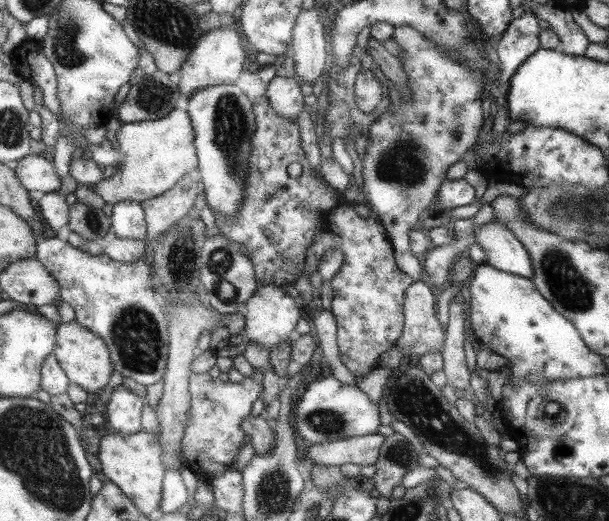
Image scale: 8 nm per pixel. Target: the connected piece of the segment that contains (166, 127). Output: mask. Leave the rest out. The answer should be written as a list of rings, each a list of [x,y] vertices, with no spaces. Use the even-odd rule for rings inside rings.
[[[184,108],[172,110],[164,119],[122,123],[112,138],[119,142],[121,160],[100,182],[92,185],[98,196],[113,206],[126,199],[142,202],[159,197],[176,185],[184,174],[199,166],[195,128]]]

